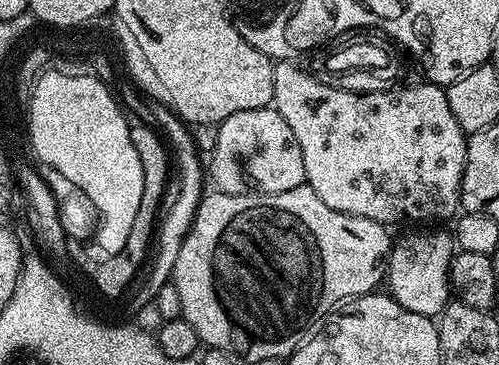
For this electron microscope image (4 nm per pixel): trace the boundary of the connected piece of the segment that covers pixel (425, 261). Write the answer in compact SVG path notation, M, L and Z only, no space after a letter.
M422 229L419 235L406 235L402 240L395 242L390 249L390 258L386 261L386 270L384 272L384 283L388 288L388 294L391 299L400 304L404 309L408 309L412 313L420 313L421 315L429 315L437 317L441 315L446 304L451 302L452 292L450 290L450 260L456 254L455 244L452 242L451 236L446 235L442 231L426 231L430 229Z

